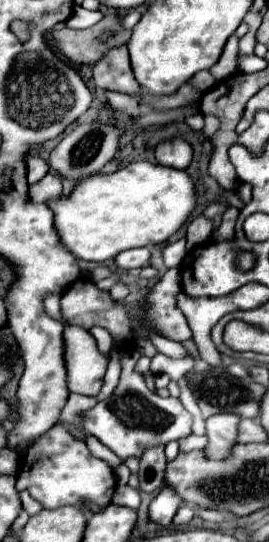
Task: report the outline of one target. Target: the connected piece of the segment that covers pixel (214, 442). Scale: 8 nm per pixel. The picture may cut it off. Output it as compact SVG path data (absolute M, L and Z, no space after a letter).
M216 414L206 420L208 444L204 454L208 454L210 460L224 460L232 454L238 436L238 422L240 416L236 414Z

